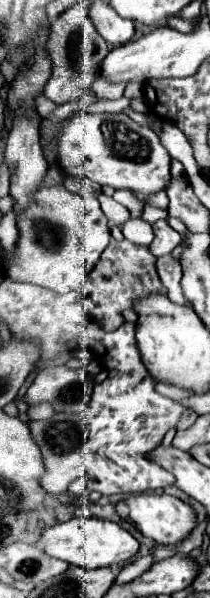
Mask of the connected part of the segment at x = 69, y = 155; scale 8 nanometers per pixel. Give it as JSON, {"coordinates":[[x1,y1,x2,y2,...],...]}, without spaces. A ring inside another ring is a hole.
{"coordinates":[[74,114,58,140,58,166,68,176,90,178,96,184,116,184,130,190,142,204,170,184,170,154,150,128,142,128,126,114]]}

